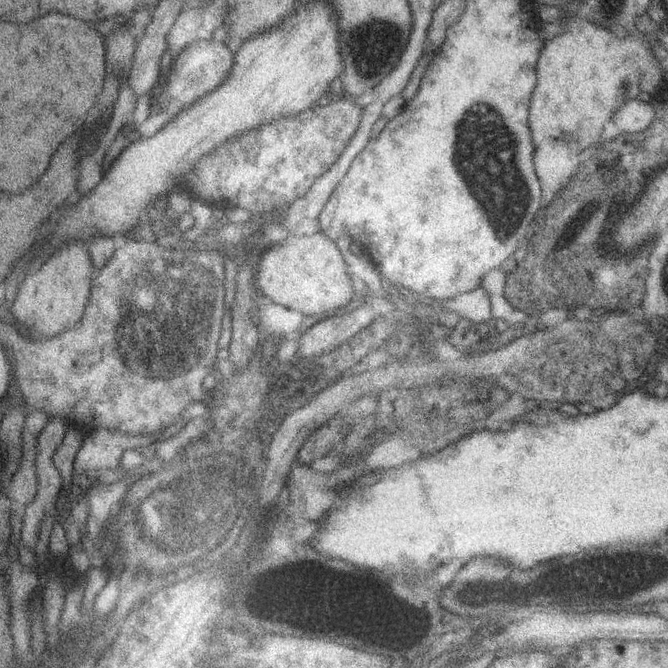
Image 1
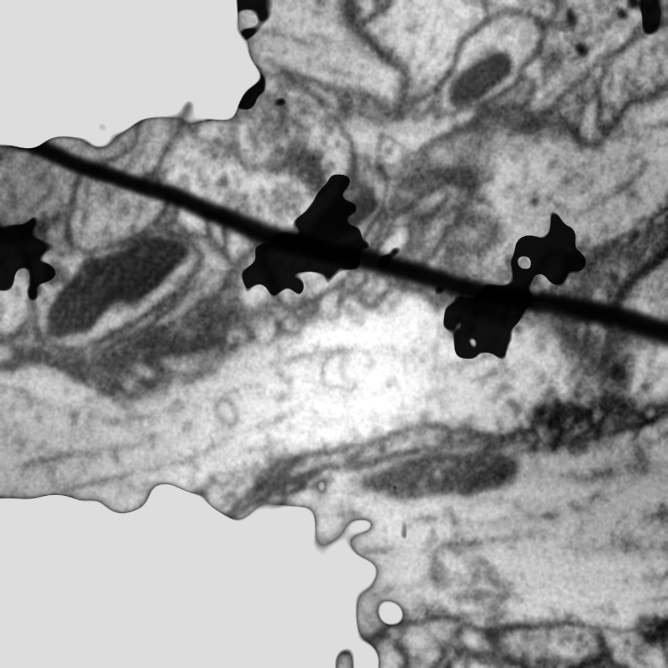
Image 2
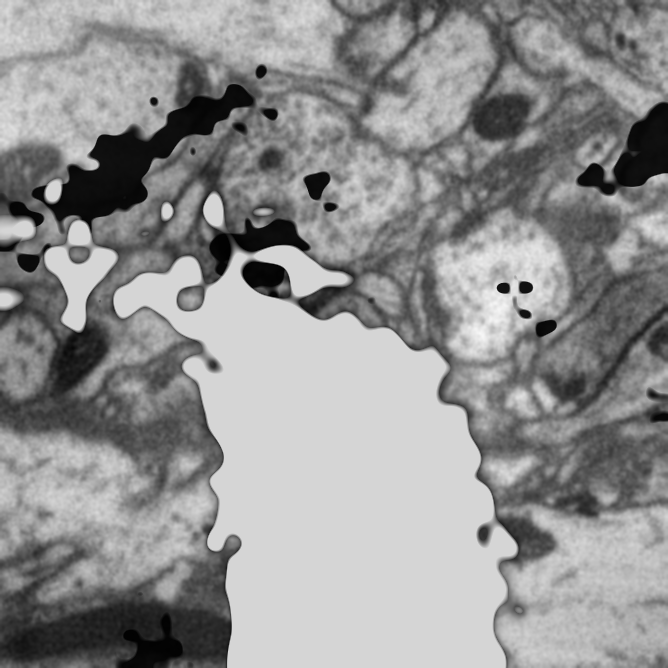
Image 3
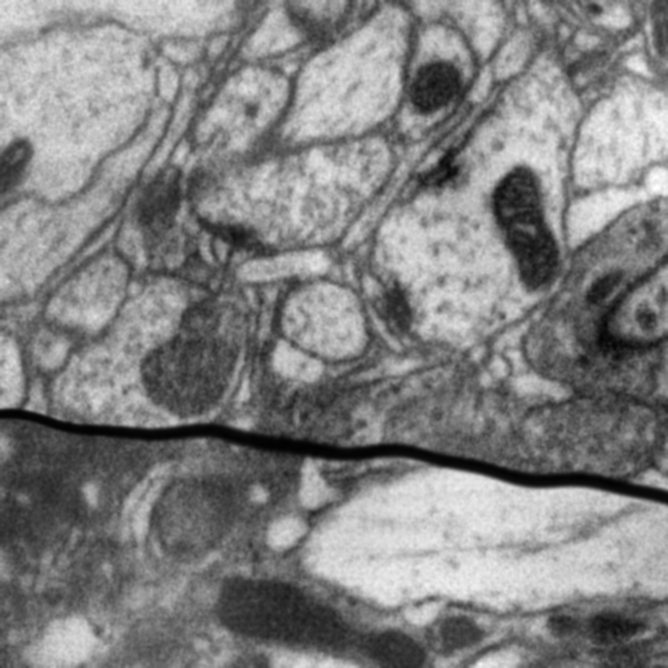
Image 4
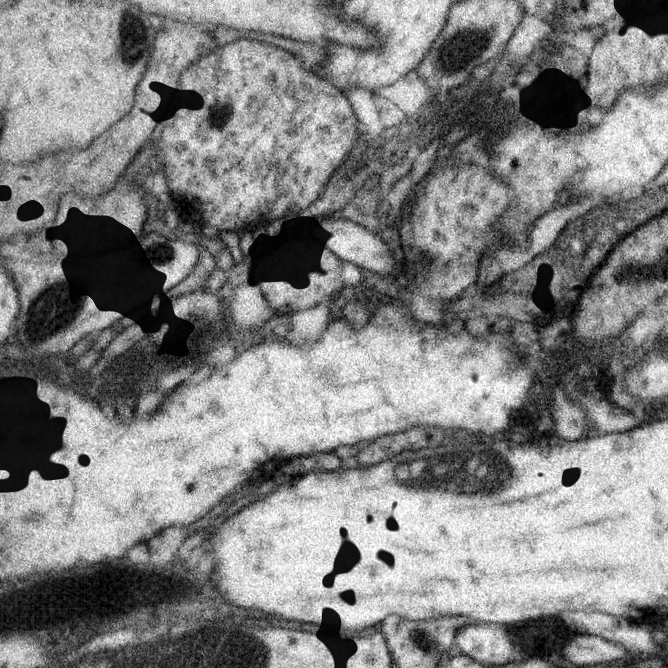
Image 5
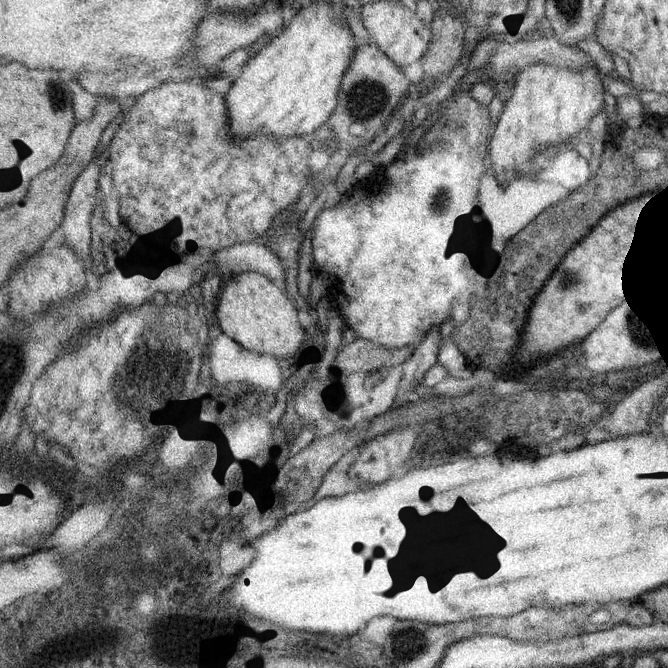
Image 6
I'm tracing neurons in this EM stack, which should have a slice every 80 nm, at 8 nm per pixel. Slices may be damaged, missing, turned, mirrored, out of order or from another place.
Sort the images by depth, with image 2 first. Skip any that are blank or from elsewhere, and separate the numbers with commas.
2, 5, 3, 6, 4, 1

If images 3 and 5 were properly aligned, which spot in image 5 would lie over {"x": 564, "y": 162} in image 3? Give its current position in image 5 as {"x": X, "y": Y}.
{"x": 514, "y": 97}

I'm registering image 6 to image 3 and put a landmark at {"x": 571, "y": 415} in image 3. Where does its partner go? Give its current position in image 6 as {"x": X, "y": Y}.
{"x": 484, "y": 376}

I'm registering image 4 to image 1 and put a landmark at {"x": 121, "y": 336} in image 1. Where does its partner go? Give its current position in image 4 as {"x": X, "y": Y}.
{"x": 143, "y": 365}

